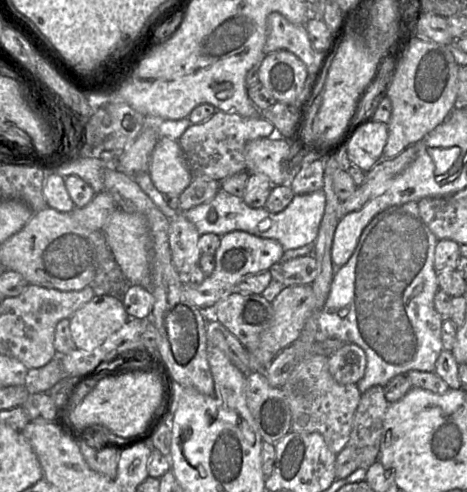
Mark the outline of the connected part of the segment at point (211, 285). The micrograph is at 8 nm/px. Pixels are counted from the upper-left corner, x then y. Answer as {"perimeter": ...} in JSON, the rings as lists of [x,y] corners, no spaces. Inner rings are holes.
{"perimeter":[[[236,230],[220,238],[220,244],[214,254],[215,267],[211,275],[205,277],[199,285],[188,284],[184,278],[184,294],[200,309],[204,316],[205,308],[212,308],[229,293],[243,278],[270,268],[281,261],[285,250],[276,239],[261,238],[247,232]]]}

